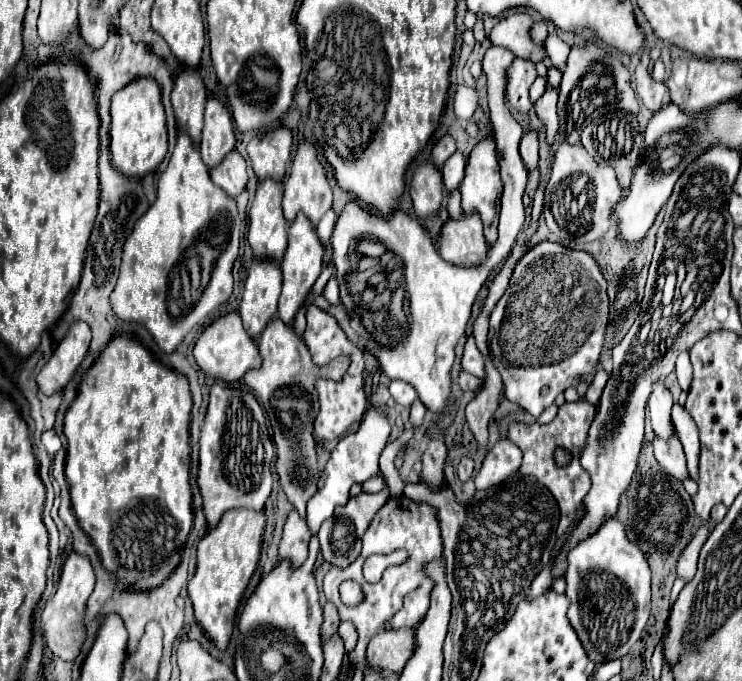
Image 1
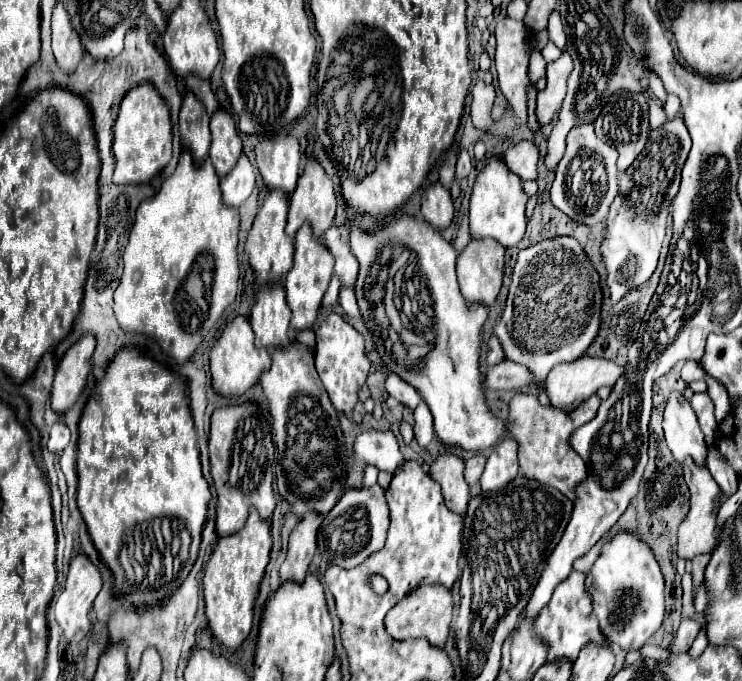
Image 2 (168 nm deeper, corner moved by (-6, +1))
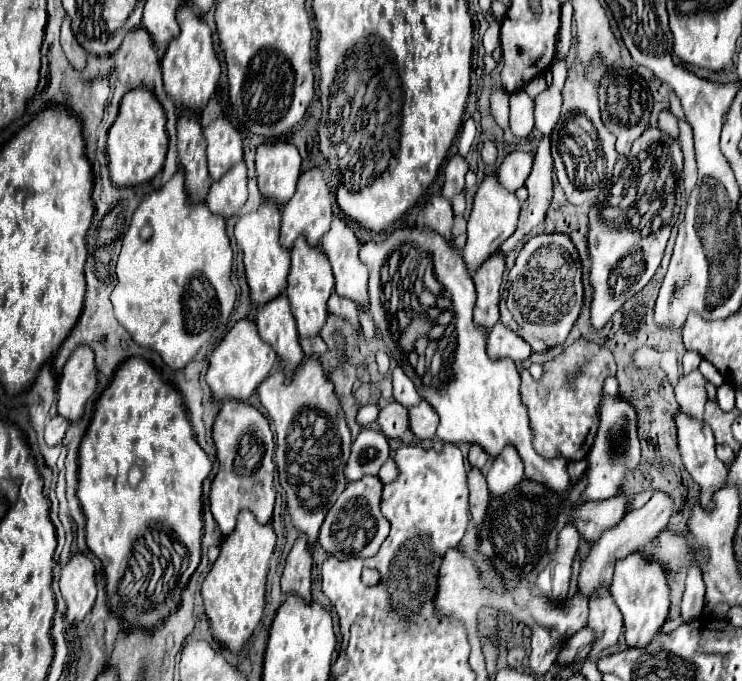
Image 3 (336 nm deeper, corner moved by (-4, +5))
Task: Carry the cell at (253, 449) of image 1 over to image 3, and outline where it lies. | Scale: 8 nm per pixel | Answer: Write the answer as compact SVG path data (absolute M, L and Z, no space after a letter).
M224 401L212 431L218 451L218 473L210 487L212 515L222 531L230 535L236 527L236 517L242 509L250 509L258 523L270 523L274 509L274 437L268 419L244 401Z

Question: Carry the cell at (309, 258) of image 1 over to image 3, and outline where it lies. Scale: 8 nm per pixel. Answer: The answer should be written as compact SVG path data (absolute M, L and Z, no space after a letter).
M298 237L294 247L292 247L292 267L288 275L288 299L290 307L294 311L294 319L298 325L300 337L316 337L326 323L328 317L328 307L326 301L334 291L334 275L330 261L318 247L310 247L304 237Z

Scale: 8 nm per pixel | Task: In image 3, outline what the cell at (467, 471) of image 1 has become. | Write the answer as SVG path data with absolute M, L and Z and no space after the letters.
M470 445L468 461L470 461L470 465L472 465L472 467L482 469L482 467L486 465L486 461L488 461L488 455L486 455L486 451L484 451L480 445Z

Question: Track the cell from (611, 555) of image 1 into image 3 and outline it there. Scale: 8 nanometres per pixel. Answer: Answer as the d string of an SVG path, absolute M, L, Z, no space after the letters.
M630 553L628 557L616 563L614 581L612 581L612 597L624 617L624 637L630 647L646 647L668 621L670 609L670 589L666 583L666 575L660 563L646 561L642 553Z

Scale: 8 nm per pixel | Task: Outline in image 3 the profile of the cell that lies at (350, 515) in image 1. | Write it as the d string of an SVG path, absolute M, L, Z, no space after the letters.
M364 477L360 481L348 483L346 491L338 497L334 507L328 511L322 529L320 529L320 539L318 543L334 557L338 559L350 559L350 557L360 557L368 559L372 557L382 541L386 539L390 531L388 519L380 511L380 497L382 497L382 481L378 477Z

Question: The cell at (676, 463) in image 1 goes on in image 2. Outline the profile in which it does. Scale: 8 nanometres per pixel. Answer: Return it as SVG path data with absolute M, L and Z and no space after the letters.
M690 457L682 463L682 469L684 469L684 479L688 483L688 489L690 489L690 513L684 519L684 523L680 525L680 529L678 529L678 557L694 559L700 553L712 551L716 547L716 543L718 543L718 537L714 535L716 515L712 513L712 509L714 509L714 499L716 499L720 487L712 479L710 471L704 465L696 465Z

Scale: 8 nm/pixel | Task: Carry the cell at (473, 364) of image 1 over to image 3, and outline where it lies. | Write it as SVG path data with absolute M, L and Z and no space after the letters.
M496 323L494 329L488 333L488 355L494 359L510 357L516 363L522 363L532 355L532 347L508 327Z

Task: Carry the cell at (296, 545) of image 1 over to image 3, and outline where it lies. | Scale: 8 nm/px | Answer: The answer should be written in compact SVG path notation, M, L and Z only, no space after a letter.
M300 535L288 555L288 561L282 573L282 593L298 595L306 603L310 603L312 601L310 571L312 571L312 551L306 543L306 537Z

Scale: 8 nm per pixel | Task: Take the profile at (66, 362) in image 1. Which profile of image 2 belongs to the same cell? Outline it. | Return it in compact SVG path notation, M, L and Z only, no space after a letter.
M82 335L60 359L52 383L52 409L64 413L74 405L86 385L92 367L92 353L96 347L94 335Z

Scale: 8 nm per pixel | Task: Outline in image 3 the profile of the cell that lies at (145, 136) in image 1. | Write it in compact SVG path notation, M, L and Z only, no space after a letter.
M138 87L126 93L126 99L122 99L118 119L108 131L106 141L106 157L108 157L108 169L110 179L116 187L136 187L142 185L162 169L168 149L168 135L166 135L166 117L162 111L162 105L158 99L154 99L154 93L146 87Z

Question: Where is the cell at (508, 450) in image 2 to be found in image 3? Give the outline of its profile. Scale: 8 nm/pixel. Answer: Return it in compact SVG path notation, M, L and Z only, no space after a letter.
M506 447L486 475L488 489L494 497L500 497L524 481L524 463L514 447Z

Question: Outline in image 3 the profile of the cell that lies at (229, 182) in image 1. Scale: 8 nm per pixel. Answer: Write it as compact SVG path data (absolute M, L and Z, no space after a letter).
M234 165L220 181L214 181L206 205L212 213L222 215L224 219L238 213L238 209L248 201L246 189L246 165Z

